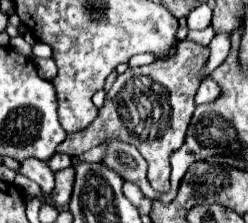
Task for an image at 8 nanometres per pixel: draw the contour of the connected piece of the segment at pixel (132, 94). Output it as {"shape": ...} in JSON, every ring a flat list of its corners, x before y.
{"shape":[[182,40,176,52,166,60,156,60,148,66,130,68,116,78,106,94,106,104,98,118,84,130,68,134,56,152,80,156,82,152,100,146,108,138,118,138,140,150,150,164,148,182,158,192,170,190,170,154,184,142,190,118,194,114,194,94,200,86,200,68,208,60,208,46,192,40]]}

